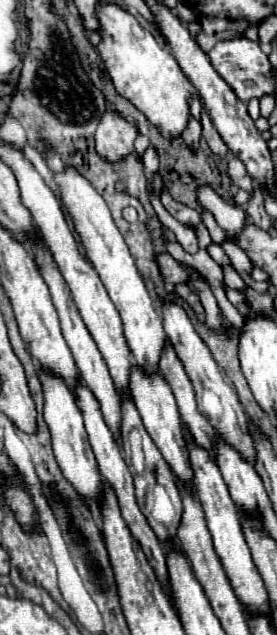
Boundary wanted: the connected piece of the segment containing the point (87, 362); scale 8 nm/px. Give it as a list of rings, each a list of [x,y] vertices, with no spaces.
[[[29,231],[27,233],[27,239],[25,239],[25,245],[29,249],[29,253],[35,257],[35,265],[41,273],[41,277],[45,279],[49,291],[51,291],[51,299],[53,299],[53,305],[57,309],[57,315],[59,315],[59,321],[61,321],[61,331],[63,331],[63,337],[73,353],[73,359],[75,359],[75,365],[79,369],[79,375],[81,379],[85,381],[85,385],[89,385],[89,389],[93,389],[93,395],[101,401],[101,411],[105,413],[105,421],[109,421],[109,427],[113,429],[115,437],[117,437],[117,425],[121,425],[121,411],[119,411],[119,399],[117,399],[117,393],[115,393],[115,385],[113,385],[113,379],[109,375],[109,369],[91,337],[91,333],[87,331],[75,303],[73,303],[73,297],[69,293],[69,287],[65,285],[65,279],[61,277],[61,271],[57,269],[57,263],[53,261],[53,255],[49,253],[49,247],[45,245],[45,241],[41,239],[41,235],[37,231]]]

